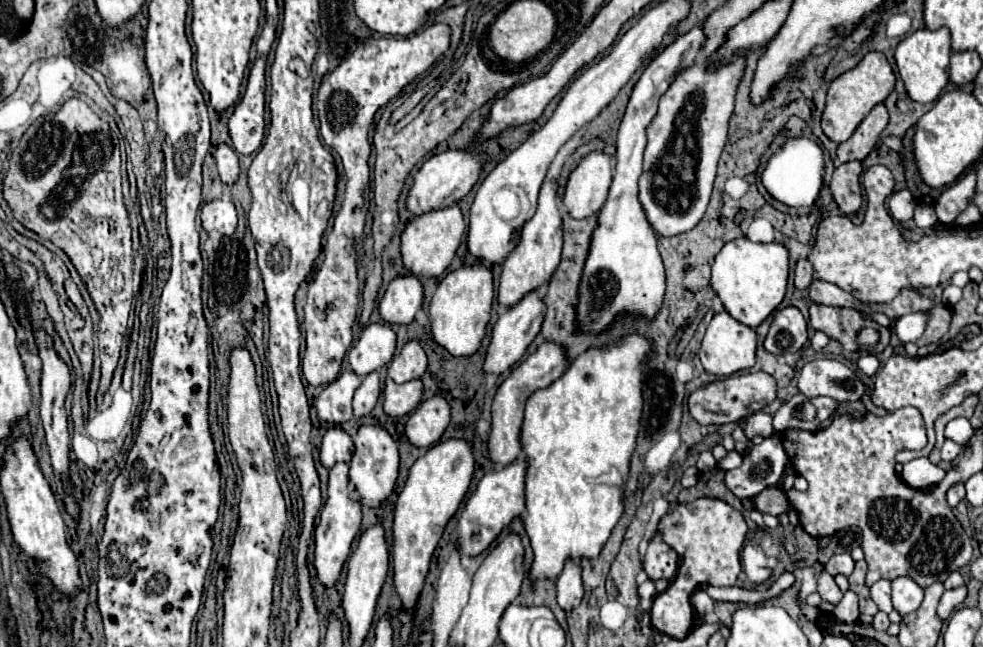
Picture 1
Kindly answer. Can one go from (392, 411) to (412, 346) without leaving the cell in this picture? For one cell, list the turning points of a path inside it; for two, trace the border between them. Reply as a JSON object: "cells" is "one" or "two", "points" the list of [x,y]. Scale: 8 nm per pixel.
{"cells":"two","points":[[388,376],[391,379],[393,379],[395,383],[398,384],[407,383],[407,381],[421,378]]}

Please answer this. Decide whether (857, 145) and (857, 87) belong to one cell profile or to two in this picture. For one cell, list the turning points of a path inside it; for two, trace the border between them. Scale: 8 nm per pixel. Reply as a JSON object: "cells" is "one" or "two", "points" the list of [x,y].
{"cells":"two","points":[[838,144],[844,143],[847,139],[851,138],[855,129],[873,110],[875,105],[884,103]]}

